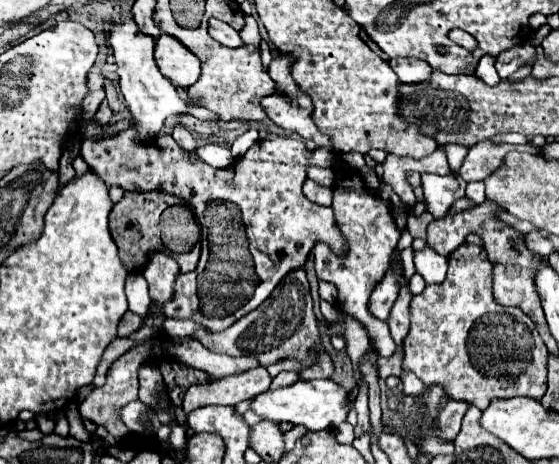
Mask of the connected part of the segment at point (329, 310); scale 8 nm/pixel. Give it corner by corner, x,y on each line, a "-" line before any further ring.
320,300
320,310
322,310
322,316
326,316
330,320
330,324
336,324
336,322
342,320
342,314
330,302

